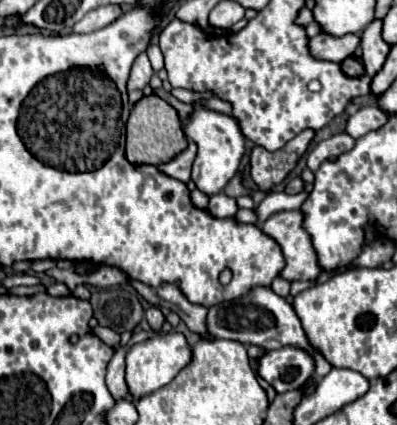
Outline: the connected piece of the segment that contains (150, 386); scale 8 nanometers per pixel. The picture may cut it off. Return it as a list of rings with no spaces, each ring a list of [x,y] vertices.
[[[181,332],[157,334],[155,338],[145,340],[141,344],[135,344],[133,348],[129,348],[125,362],[127,362],[125,372],[127,372],[129,392],[135,398],[143,398],[155,390],[159,390],[161,386],[169,384],[179,374],[179,370],[183,370],[191,362],[191,346]]]

